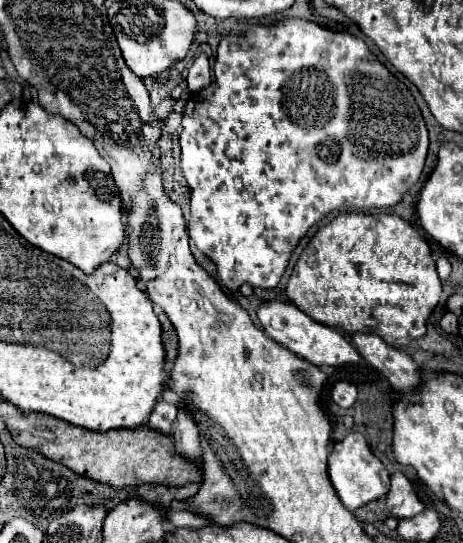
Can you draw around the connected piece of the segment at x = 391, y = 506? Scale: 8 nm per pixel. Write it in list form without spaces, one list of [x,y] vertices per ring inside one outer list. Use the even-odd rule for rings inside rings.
[[[394,472],[390,476],[390,490],[386,494],[386,510],[400,518],[412,518],[424,510],[422,500],[416,496],[412,484],[402,472]]]

